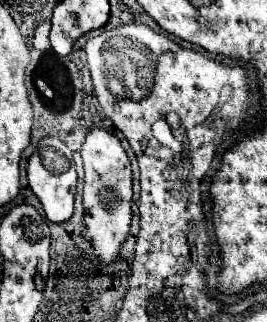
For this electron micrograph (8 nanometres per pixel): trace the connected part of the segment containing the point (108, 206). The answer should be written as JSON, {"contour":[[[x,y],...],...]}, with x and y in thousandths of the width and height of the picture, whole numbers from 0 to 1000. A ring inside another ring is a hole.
{"contour":[[[345,391],[307,447],[315,503],[315,745],[352,770],[352,789],[382,820],[419,820],[464,745],[487,727],[494,689],[494,528],[479,478],[449,435],[375,391]]]}

